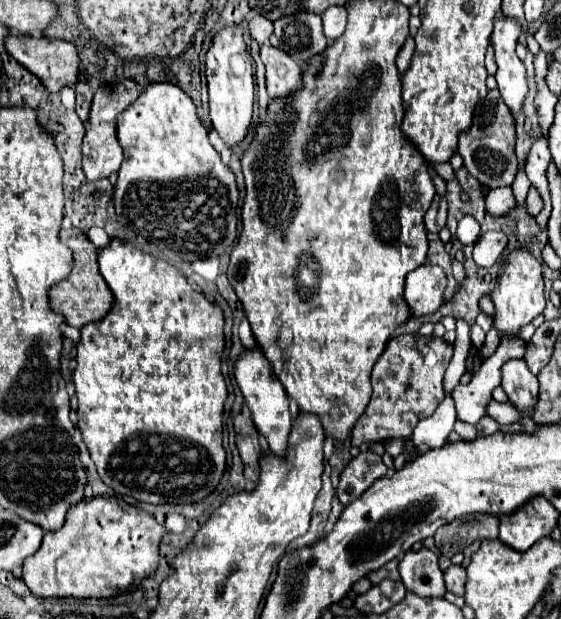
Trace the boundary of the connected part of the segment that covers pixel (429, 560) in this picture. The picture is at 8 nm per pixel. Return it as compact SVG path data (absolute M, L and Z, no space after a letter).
M425 546L409 550L399 562L399 572L407 592L421 596L443 596L447 592L439 560Z

